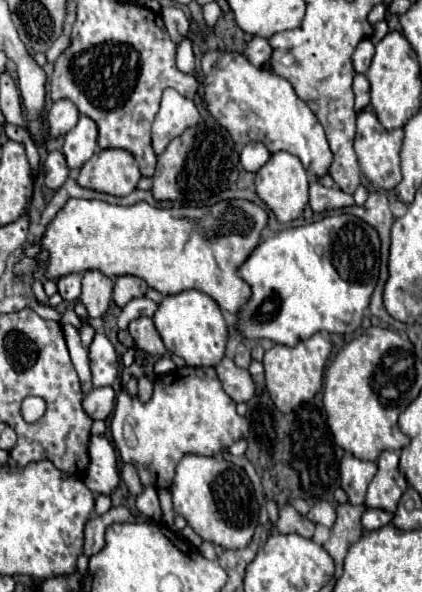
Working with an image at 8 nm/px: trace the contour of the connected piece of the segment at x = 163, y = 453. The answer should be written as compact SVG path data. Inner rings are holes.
M178 368L170 374L158 376L150 402L142 404L122 392L116 398L112 418L112 438L124 462L136 466L144 486L168 488L174 468L184 454L214 456L222 448L248 436L246 418L236 414L236 402L226 396L214 368ZM124 424L132 424L138 444L126 446Z

